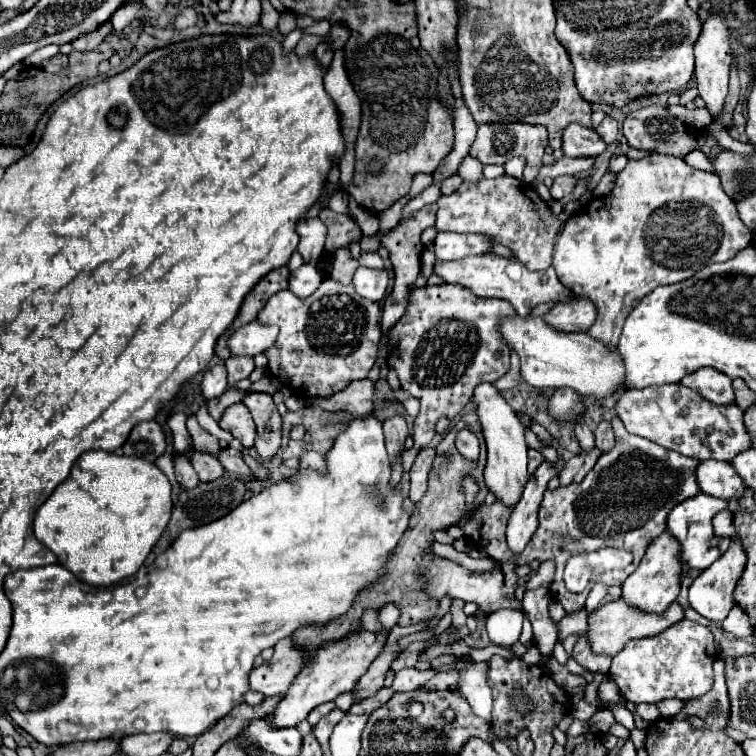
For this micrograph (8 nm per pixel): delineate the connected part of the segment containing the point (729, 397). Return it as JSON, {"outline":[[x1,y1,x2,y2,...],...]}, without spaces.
{"outline":[[703,367,697,373,687,375,681,383,697,391,701,397,705,397,711,403,717,403,717,405,735,403,731,379,727,375,721,375,719,371,713,371,711,367]]}

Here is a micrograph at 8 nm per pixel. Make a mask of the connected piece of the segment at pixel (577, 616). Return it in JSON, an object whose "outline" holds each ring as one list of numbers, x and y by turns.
{"outline":[[577,611,573,615,565,615,559,623,557,623,557,629,559,629,559,639,563,641,565,637,569,637,571,633,579,633,583,635,587,631,587,611]]}

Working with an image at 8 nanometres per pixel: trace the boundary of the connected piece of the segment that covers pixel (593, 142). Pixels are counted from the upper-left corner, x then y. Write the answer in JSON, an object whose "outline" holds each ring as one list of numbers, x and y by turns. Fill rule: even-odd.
{"outline":[[571,123,563,133,563,153,567,157,591,157,601,155,605,151,603,139,589,127,581,127,579,123]]}

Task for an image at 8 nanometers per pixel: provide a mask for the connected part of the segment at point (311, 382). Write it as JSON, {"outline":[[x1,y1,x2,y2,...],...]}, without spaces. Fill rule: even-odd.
{"outline":[[325,279,321,287,305,299,297,299,297,295,287,289,279,291,263,307,257,321,265,325,277,325,281,329,275,345,265,351,269,359,269,373,281,379,301,397,331,397,337,391,345,389,351,381,367,379,371,367,375,365,377,345,381,339,381,305,369,299,361,299,353,285,343,285,333,279]]}

